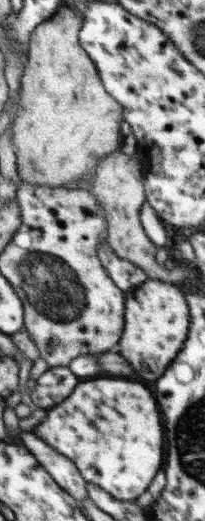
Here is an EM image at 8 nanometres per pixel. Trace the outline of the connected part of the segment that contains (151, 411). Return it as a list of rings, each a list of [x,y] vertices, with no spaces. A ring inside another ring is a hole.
[[[97,377],[79,381],[71,396],[48,409],[46,417],[33,426],[31,433],[35,433],[37,438],[75,462],[87,482],[99,485],[120,501],[138,499],[149,488],[155,474],[163,466],[165,432],[161,424],[161,412],[153,394],[145,386],[135,382]]]

